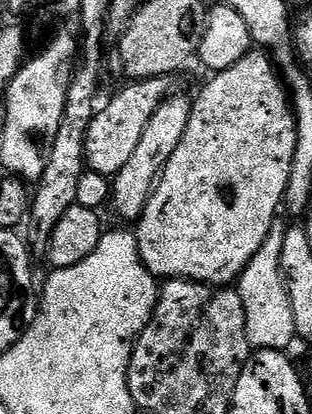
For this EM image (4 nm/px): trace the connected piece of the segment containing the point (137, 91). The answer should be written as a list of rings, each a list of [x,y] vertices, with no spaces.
[[[158,76],[124,83],[124,88],[104,108],[102,105],[101,110],[96,111],[89,126],[83,146],[86,167],[108,178],[119,173],[121,166],[129,162],[133,150],[137,150],[137,142],[141,142],[141,134],[145,134],[145,126],[149,124],[149,118],[153,116],[157,106],[161,106],[161,102],[176,91],[175,82],[170,76]]]

